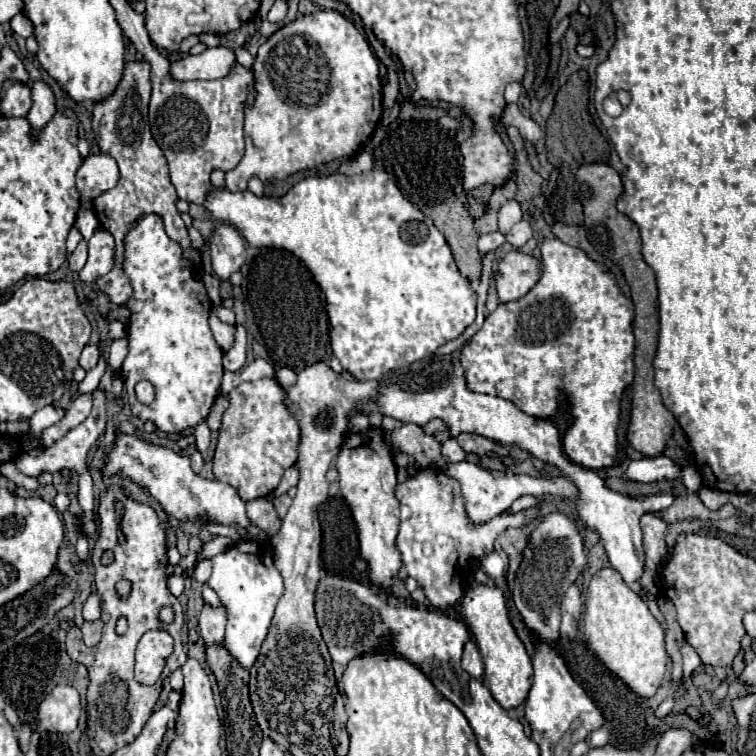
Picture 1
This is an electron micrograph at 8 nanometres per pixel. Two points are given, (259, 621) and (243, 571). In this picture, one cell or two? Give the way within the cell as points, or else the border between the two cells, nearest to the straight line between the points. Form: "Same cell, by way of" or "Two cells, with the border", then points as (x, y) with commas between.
Same cell, by way of (251, 596)

